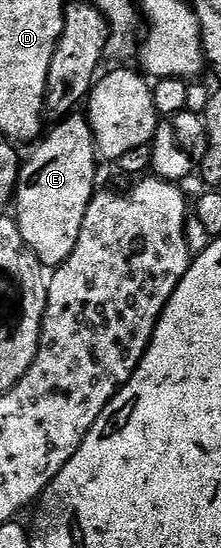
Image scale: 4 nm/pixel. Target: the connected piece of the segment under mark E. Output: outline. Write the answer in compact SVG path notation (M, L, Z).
M78 112L70 114L62 121L53 123L34 148L35 150L30 154L30 159L27 162L25 159L21 163L18 172L16 191L18 214L16 213L16 221L24 244L36 254L46 268L57 268L62 265L64 260L68 260L68 256L72 256L72 248L76 248L76 240L80 240L80 228L84 224L88 204L93 200L96 193L94 185L98 182L100 155L94 146L94 133L89 121Z

